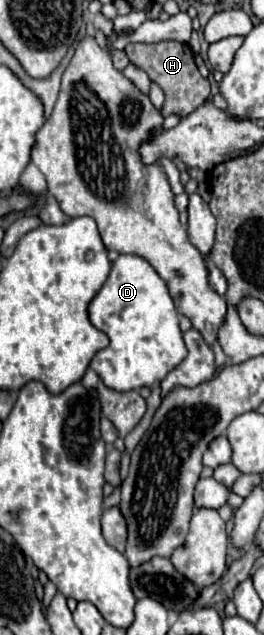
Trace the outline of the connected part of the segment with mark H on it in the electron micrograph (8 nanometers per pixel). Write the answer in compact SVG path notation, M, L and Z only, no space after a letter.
M160 41L160 43L128 43L126 45L126 55L128 59L144 69L148 73L148 77L158 83L166 95L164 107L162 107L162 115L168 117L172 113L180 113L182 117L190 115L192 111L196 111L196 107L204 105L210 97L210 83L206 77L200 75L196 63L194 63L194 53L186 43L180 41Z

